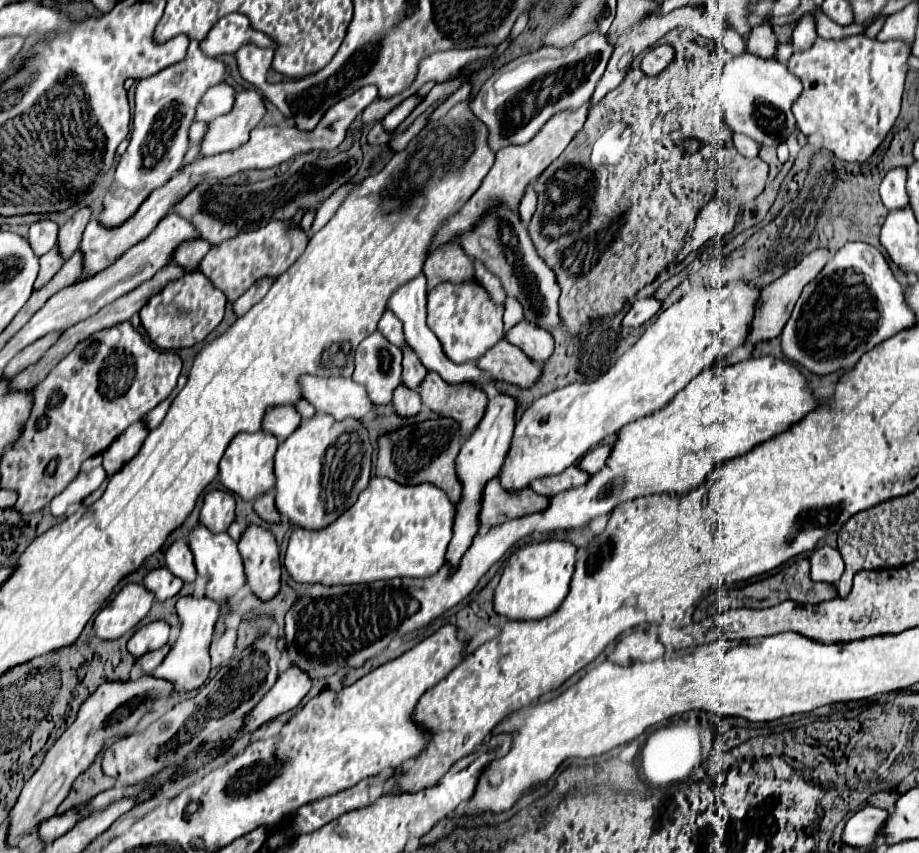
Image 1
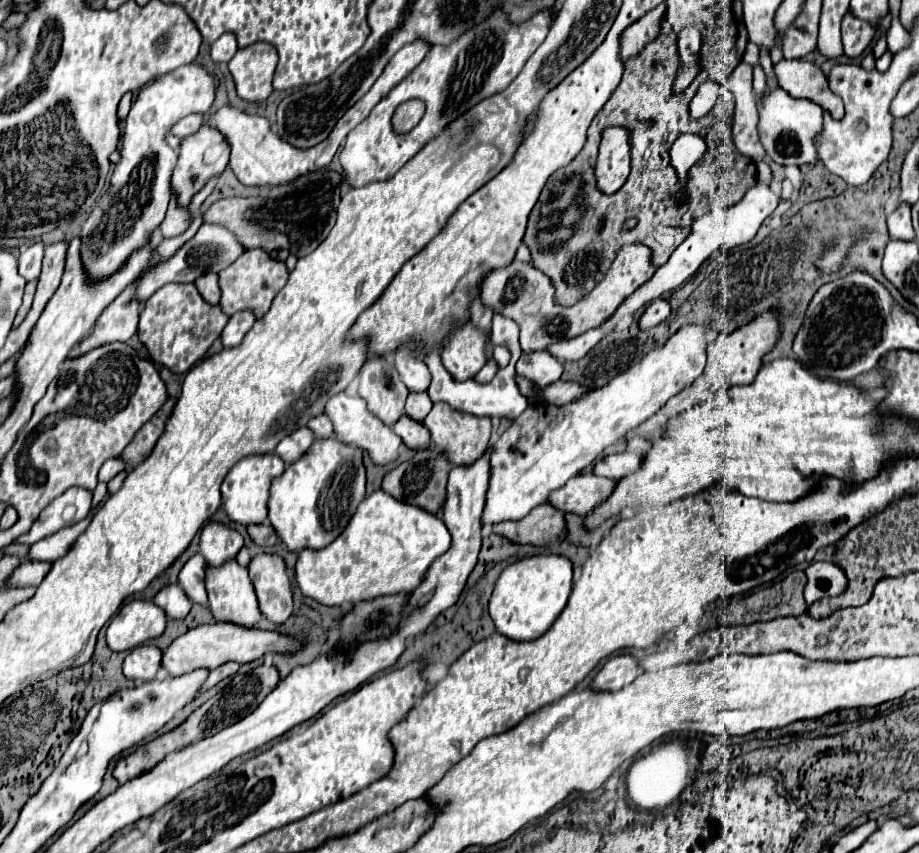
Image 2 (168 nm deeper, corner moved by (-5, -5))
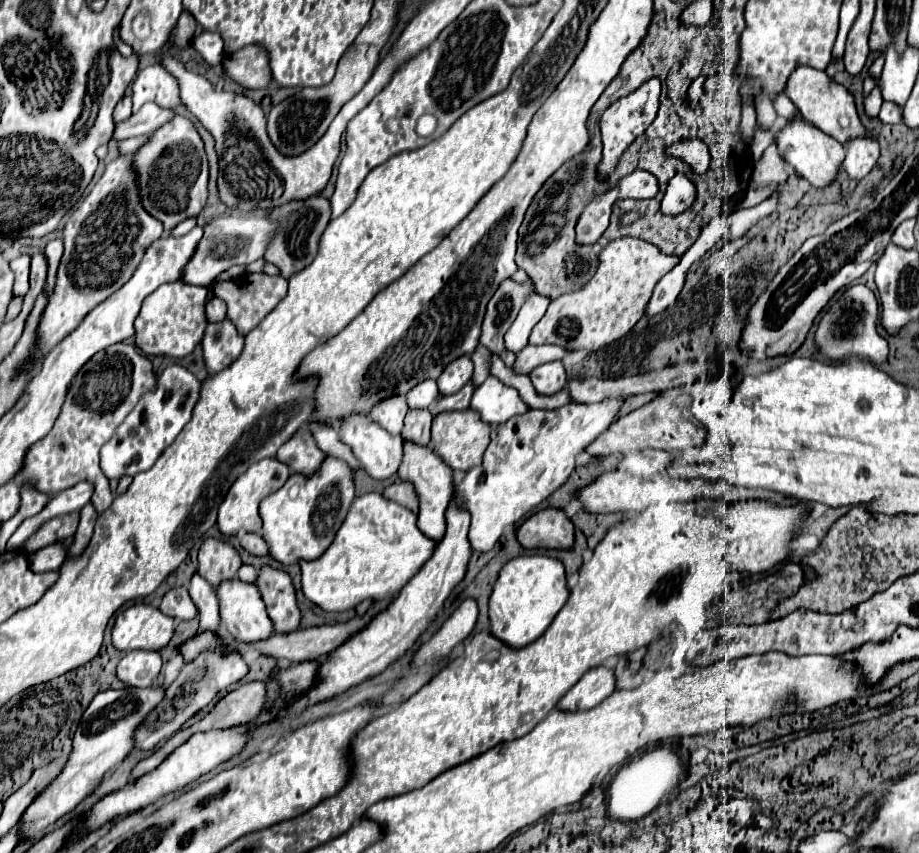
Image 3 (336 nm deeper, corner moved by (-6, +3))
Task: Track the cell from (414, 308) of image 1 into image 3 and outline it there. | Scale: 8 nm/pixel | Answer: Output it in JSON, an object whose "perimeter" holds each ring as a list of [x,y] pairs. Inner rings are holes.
{"perimeter":[[[489,377],[475,389],[471,409],[475,409],[481,415],[481,421],[501,425],[513,415],[527,411],[527,405],[523,403],[515,387],[501,383],[497,377]]]}

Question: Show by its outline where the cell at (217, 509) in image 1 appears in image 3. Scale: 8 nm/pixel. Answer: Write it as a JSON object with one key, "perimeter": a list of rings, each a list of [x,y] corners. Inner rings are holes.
{"perimeter":[[[207,537],[199,549],[199,571],[207,575],[207,581],[217,587],[223,579],[237,577],[237,569],[241,567],[239,551],[221,539]]]}

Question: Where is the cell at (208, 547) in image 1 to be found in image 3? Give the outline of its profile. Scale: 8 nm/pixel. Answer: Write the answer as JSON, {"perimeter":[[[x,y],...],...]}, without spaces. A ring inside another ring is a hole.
{"perimeter":[[[239,577],[225,579],[217,587],[217,599],[219,599],[219,607],[221,607],[221,629],[229,637],[251,643],[251,641],[267,639],[273,633],[273,623],[263,607],[263,599],[253,583],[245,583]]]}

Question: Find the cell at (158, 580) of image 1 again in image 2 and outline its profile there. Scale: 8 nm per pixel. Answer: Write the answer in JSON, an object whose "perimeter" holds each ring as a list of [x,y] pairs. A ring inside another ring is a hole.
{"perimeter":[[[178,583],[174,585],[166,585],[156,597],[154,603],[170,617],[170,619],[184,619],[190,609],[192,609],[192,601],[186,597],[186,593],[180,589]]]}

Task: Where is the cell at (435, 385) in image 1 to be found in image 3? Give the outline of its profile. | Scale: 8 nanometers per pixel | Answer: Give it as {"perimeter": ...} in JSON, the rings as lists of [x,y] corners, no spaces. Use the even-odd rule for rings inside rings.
{"perimeter":[[[473,409],[443,411],[433,417],[429,445],[435,451],[435,455],[439,455],[455,471],[469,471],[471,467],[479,465],[489,441],[491,441],[491,425],[483,423]]]}

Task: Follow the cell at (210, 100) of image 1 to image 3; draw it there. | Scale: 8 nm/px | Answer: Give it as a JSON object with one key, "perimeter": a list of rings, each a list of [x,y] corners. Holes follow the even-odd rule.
{"perimeter":[[[145,103],[139,113],[133,113],[127,121],[115,125],[113,139],[123,141],[123,139],[129,139],[129,137],[145,135],[145,133],[151,135],[153,131],[157,131],[159,127],[169,123],[173,117],[175,117],[175,111],[163,109],[155,103]]]}

